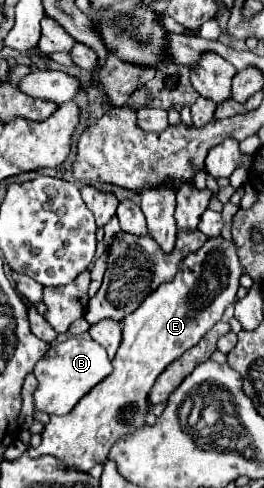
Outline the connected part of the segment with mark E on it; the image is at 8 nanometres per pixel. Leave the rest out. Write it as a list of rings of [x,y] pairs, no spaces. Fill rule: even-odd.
[[[223,236],[207,238],[205,244],[197,252],[187,254],[181,260],[181,266],[179,266],[179,272],[175,274],[175,278],[171,282],[161,284],[161,288],[157,288],[151,296],[147,296],[145,302],[121,322],[123,324],[123,342],[113,358],[113,372],[101,384],[97,384],[97,388],[93,388],[89,394],[85,394],[83,400],[77,404],[77,408],[73,408],[73,412],[69,412],[65,416],[53,416],[41,434],[43,436],[41,444],[37,448],[29,448],[29,454],[33,458],[37,458],[41,454],[51,454],[51,456],[57,456],[65,466],[81,468],[83,472],[91,470],[99,462],[105,462],[111,446],[117,440],[121,440],[145,426],[145,416],[149,414],[149,408],[151,408],[149,390],[153,388],[157,376],[171,362],[175,362],[185,350],[199,344],[199,340],[221,320],[225,308],[237,300],[239,278],[243,274],[245,274],[245,268],[239,262],[237,244],[233,242],[233,238],[231,240],[225,240]]]

